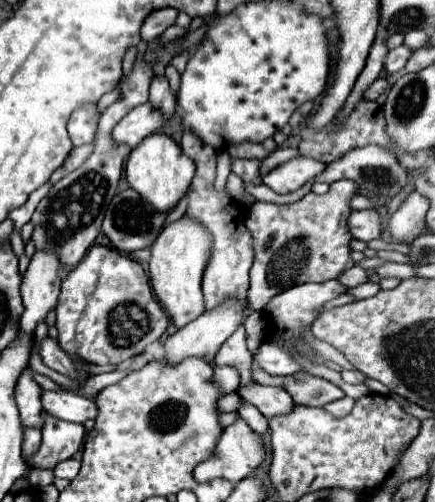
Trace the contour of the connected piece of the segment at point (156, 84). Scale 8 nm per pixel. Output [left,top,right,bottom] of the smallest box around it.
[149,75,175,117]

